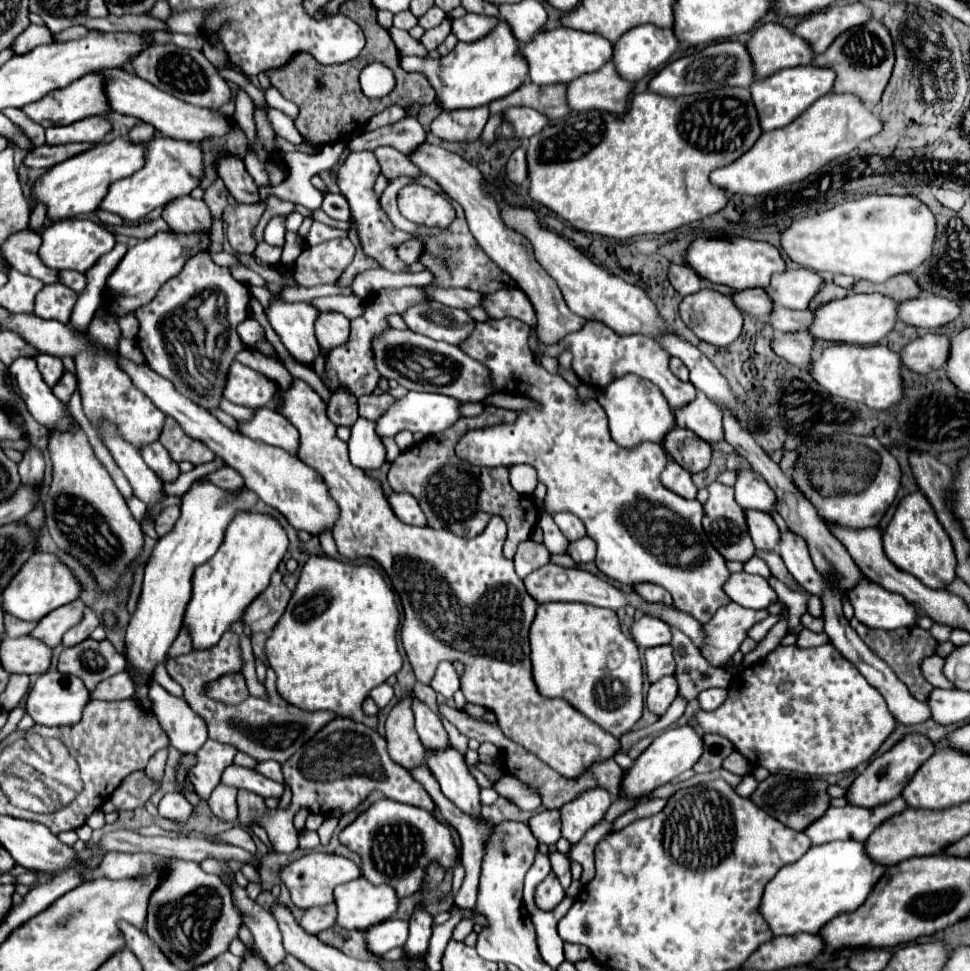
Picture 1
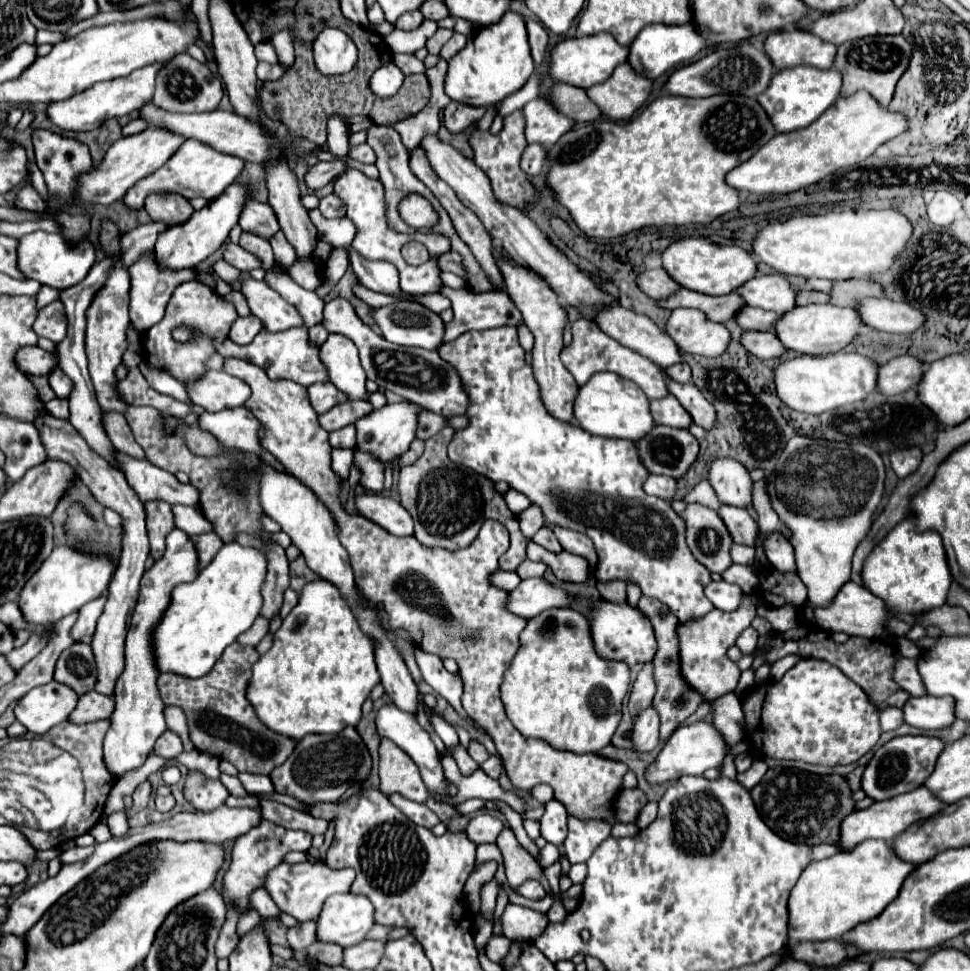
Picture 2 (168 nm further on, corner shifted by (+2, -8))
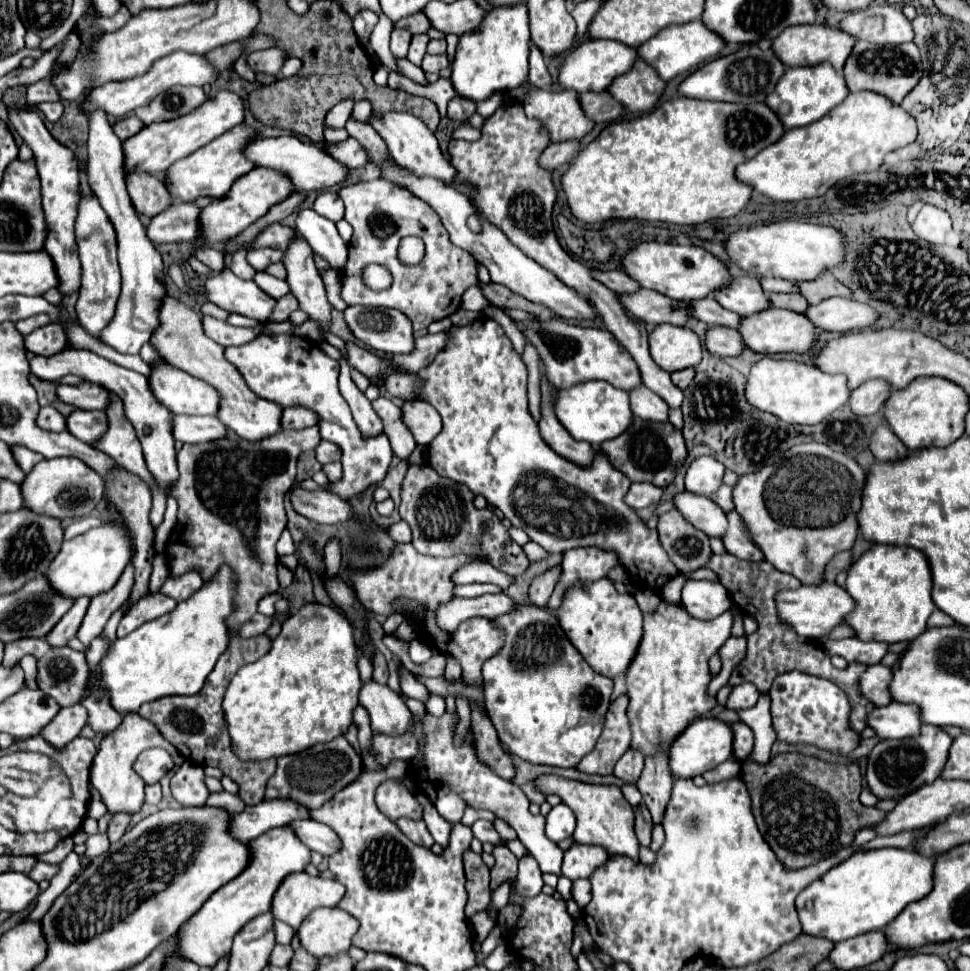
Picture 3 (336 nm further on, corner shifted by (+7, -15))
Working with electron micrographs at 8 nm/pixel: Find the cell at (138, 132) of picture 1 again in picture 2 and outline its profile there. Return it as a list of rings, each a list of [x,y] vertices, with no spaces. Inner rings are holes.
[[[134,117],[134,119],[130,119],[130,121],[122,127],[122,135],[136,135],[136,133],[144,131],[146,127],[148,127],[146,119],[142,119],[142,117]]]

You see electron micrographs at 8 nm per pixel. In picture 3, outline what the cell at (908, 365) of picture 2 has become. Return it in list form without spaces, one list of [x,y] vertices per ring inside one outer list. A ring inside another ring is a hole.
[[[869,380],[861,384],[861,388],[855,388],[851,392],[849,404],[857,416],[867,416],[867,414],[879,412],[885,406],[885,400],[889,398],[889,394],[891,394],[891,388],[889,384],[885,384],[885,380]]]

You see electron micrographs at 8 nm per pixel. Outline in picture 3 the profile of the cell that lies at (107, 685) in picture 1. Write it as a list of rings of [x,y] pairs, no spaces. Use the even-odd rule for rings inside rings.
[[[75,704],[69,708],[61,708],[57,718],[53,718],[47,724],[47,728],[41,730],[41,736],[55,748],[61,748],[75,736],[79,736],[83,726],[85,726],[85,708],[81,704]]]

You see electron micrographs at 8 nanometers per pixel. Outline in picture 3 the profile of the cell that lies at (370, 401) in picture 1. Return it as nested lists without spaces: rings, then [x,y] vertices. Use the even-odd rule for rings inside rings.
[[[311,426],[303,430],[283,430],[273,438],[255,444],[241,440],[239,436],[229,432],[225,440],[207,442],[207,444],[183,444],[183,448],[177,452],[179,478],[177,484],[169,488],[169,494],[173,494],[179,502],[179,522],[167,542],[167,558],[171,566],[169,572],[179,576],[189,568],[199,568],[203,580],[209,580],[221,564],[229,564],[239,574],[237,612],[233,612],[237,616],[229,622],[231,632],[237,632],[257,612],[257,604],[263,596],[275,594],[279,590],[275,542],[279,540],[287,524],[283,498],[285,492],[293,486],[299,456],[305,450],[313,450],[313,446],[317,446],[319,442],[321,442],[321,434],[317,432],[317,426]]]

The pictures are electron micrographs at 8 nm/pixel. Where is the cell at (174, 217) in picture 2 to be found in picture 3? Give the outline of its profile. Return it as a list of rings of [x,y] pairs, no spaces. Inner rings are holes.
[[[127,174],[127,192],[133,200],[133,206],[143,216],[157,216],[165,212],[173,200],[159,176],[151,174]]]

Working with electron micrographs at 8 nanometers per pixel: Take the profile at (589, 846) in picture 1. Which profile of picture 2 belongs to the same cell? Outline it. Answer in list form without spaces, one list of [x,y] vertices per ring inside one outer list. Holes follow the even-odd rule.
[[[616,823],[612,827],[612,837],[634,837],[638,835],[638,827],[636,825],[622,825],[622,823]]]

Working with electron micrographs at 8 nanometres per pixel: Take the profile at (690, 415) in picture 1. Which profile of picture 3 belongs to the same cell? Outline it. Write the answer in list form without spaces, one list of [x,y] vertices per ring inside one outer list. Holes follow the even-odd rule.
[[[639,386],[633,392],[629,392],[629,396],[631,396],[631,410],[635,416],[641,416],[641,420],[653,420],[653,422],[669,420],[669,406],[649,388]]]

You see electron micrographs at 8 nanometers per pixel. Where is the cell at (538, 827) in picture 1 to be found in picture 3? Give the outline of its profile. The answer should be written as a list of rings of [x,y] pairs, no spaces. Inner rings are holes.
[[[565,804],[553,806],[551,812],[545,816],[545,836],[553,842],[565,840],[565,836],[571,836],[575,830],[575,816]]]

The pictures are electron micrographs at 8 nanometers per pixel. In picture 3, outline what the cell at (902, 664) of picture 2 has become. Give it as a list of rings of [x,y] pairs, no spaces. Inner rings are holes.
[[[875,664],[869,666],[867,672],[861,676],[859,686],[861,692],[875,702],[877,706],[885,706],[893,702],[893,696],[889,696],[889,680],[893,678],[893,668],[885,664]]]

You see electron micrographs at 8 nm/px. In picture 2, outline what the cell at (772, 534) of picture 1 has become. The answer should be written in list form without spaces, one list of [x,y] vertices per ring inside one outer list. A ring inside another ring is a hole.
[[[720,505],[718,515],[724,521],[734,543],[754,547],[754,541],[758,539],[758,523],[748,515],[746,509],[732,507],[732,505]]]

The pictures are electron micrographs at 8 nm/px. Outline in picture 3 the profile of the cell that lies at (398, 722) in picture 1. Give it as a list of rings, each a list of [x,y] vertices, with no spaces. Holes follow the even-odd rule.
[[[389,778],[379,784],[375,802],[379,810],[389,816],[391,820],[397,820],[401,816],[419,820],[423,816],[423,808],[417,802],[415,794],[401,782],[401,778]]]

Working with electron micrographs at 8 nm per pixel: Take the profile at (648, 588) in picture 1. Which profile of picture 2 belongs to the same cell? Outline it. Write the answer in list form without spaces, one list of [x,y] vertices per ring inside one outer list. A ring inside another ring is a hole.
[[[646,595],[640,597],[638,609],[642,609],[642,613],[646,613],[646,617],[650,619],[656,641],[658,641],[658,651],[652,659],[654,681],[656,681],[656,695],[652,705],[660,717],[660,741],[666,743],[668,737],[674,733],[674,729],[682,725],[682,721],[696,711],[696,707],[702,703],[702,697],[694,693],[694,689],[686,687],[686,681],[682,681],[682,675],[678,669],[678,635],[674,633],[674,629],[678,627],[678,619],[674,617],[674,613],[670,613],[670,609],[666,609],[666,605],[662,605],[658,599],[650,599]]]

